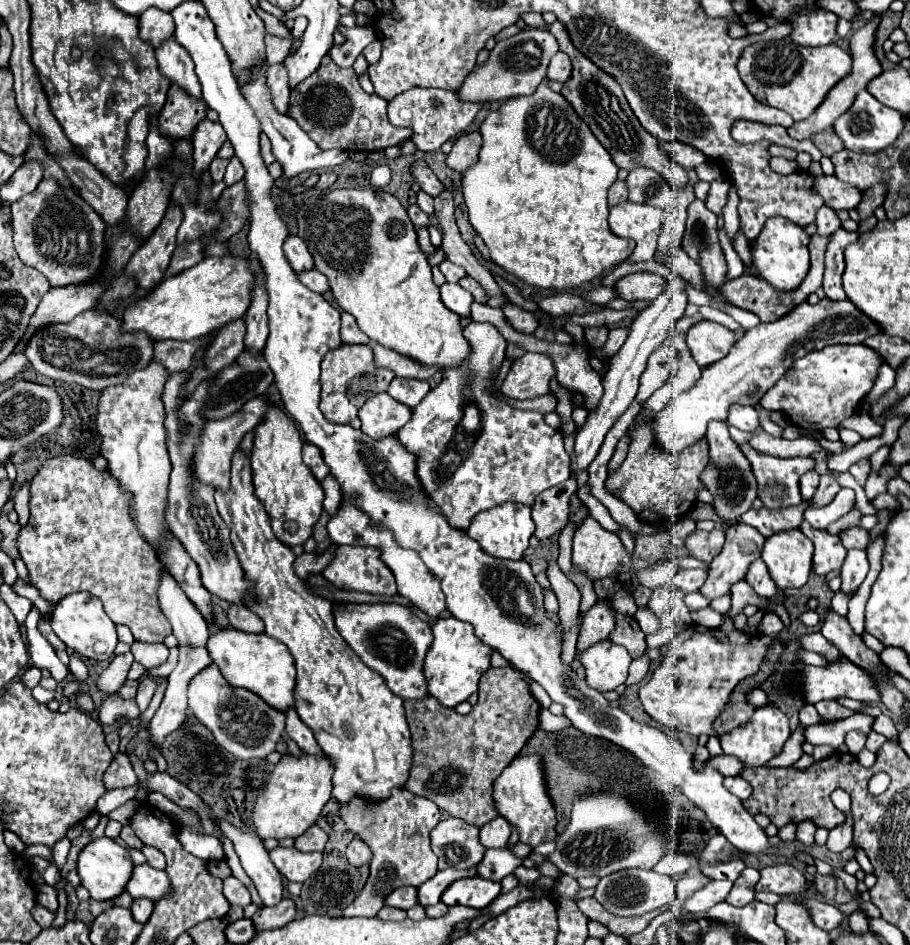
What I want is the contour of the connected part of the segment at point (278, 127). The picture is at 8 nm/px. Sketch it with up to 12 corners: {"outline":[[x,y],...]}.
{"outline":[[265,69],[241,87],[255,109],[283,177],[347,161],[347,151],[321,151],[295,119],[279,115]]}

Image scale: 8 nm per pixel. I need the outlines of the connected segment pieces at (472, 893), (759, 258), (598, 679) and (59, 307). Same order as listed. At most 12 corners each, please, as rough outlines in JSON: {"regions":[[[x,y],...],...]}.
{"regions":[[[481,877],[449,885],[441,901],[473,909],[489,907],[501,883]],[[769,219],[751,247],[759,277],[781,291],[809,271],[811,237]],[[609,639],[579,655],[587,685],[613,691],[627,679],[625,647]],[[53,287],[37,305],[15,353],[43,327],[91,309],[103,287]]]}

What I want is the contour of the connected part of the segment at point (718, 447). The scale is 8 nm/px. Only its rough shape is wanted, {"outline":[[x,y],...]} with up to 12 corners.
{"outline":[[711,421],[701,483],[725,523],[757,499],[757,479],[731,439]]}

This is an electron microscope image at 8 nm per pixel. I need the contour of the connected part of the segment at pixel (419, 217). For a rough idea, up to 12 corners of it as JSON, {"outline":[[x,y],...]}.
{"outline":[[417,204],[407,213],[415,227],[429,226],[429,216]]}

